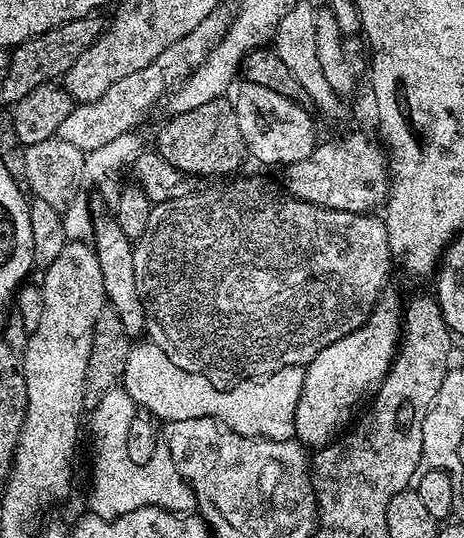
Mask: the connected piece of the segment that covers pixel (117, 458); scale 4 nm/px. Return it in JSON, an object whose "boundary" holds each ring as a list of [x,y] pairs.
{"boundary":[[[118,386],[107,390],[103,398],[91,410],[87,420],[87,432],[93,439],[93,497],[89,504],[92,515],[104,520],[116,520],[131,510],[147,506],[166,508],[169,512],[189,514],[197,507],[197,499],[186,480],[182,480],[179,470],[175,470],[175,461],[171,454],[159,446],[151,454],[146,464],[136,464],[127,458],[127,426],[139,414],[138,405],[134,404],[124,387]]]}

